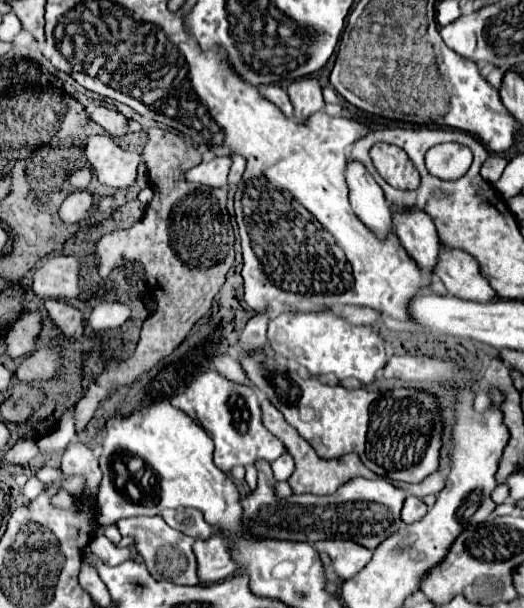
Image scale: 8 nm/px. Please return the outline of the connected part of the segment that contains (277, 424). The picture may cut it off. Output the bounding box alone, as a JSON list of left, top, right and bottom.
[260,399,376,495]

